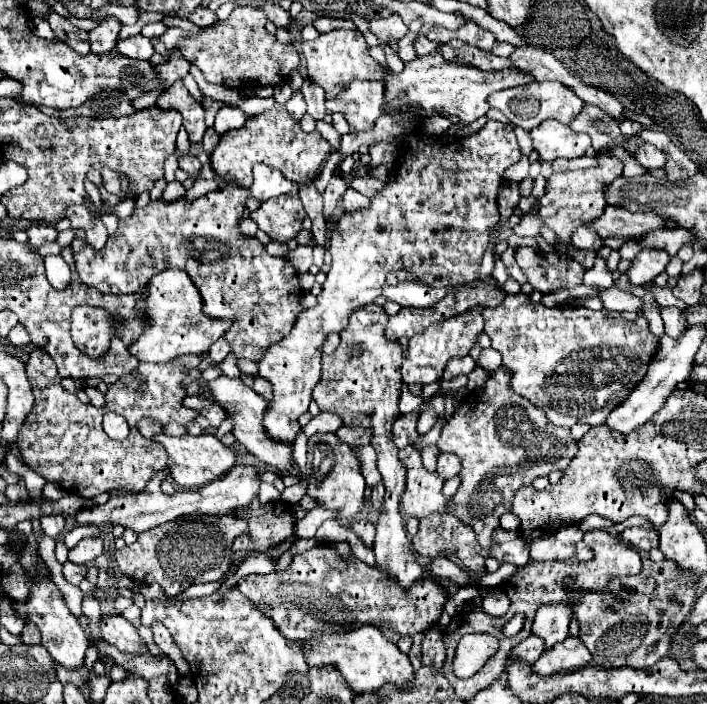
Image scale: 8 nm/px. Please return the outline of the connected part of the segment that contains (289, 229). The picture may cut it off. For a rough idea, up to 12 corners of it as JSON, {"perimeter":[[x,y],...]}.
{"perimeter":[[298,195],[262,201],[250,219],[280,243],[298,235]]}

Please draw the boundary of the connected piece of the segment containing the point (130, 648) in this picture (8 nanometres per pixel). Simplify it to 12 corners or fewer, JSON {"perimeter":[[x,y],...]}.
{"perimeter":[[120,615],[100,619],[100,637],[124,653],[148,653]]}

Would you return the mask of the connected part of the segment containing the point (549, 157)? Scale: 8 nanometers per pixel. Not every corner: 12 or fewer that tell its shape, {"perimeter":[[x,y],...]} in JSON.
{"perimeter":[[556,119],[532,129],[534,149],[544,161],[576,159],[590,137]]}

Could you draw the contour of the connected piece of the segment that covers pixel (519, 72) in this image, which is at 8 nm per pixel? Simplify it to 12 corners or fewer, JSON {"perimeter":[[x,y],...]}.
{"perimeter":[[438,51],[386,71],[388,109],[422,107],[472,123],[494,91],[534,75],[482,71]]}

